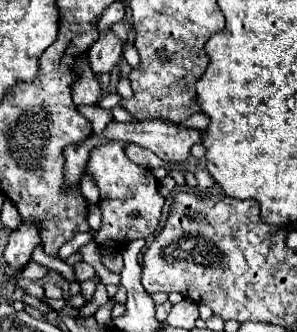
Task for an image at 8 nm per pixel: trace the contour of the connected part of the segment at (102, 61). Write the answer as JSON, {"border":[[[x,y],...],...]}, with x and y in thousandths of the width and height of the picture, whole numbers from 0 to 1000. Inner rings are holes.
{"border":[[[367,90],[360,108],[333,114],[306,145],[300,145],[300,199],[313,211],[320,229],[340,229],[340,223],[367,223],[401,169],[407,169],[407,120]]]}

